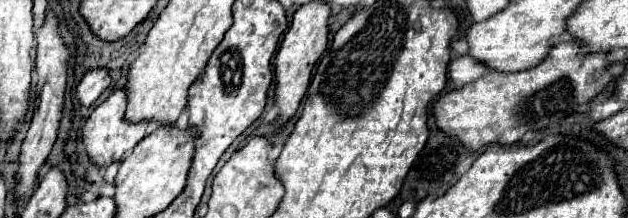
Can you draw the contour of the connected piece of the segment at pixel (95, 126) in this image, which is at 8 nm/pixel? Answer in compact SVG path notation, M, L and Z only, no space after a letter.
M125 89L113 91L99 107L95 107L83 127L83 145L87 157L97 167L121 161L123 155L131 151L151 131L151 125L129 125L127 121L121 121L121 113L125 113Z

